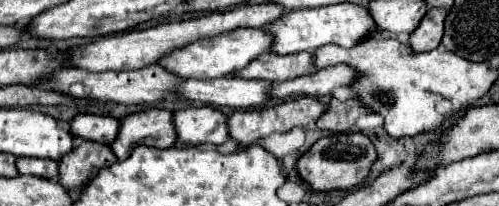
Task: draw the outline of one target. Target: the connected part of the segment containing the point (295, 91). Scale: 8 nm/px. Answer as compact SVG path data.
M333 65L315 71L313 75L297 77L291 81L275 83L273 97L285 99L285 97L327 97L335 87L351 87L359 79L359 73L349 65Z

